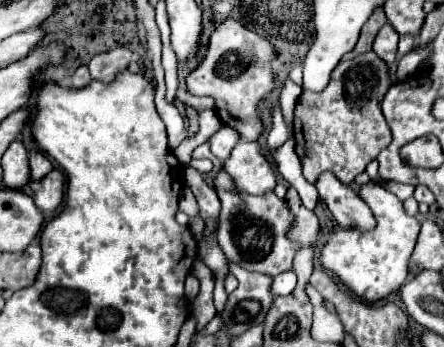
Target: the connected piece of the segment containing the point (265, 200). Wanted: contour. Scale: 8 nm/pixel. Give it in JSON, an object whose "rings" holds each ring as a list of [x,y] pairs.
{"rings":[[[221,168],[215,176],[215,190],[221,200],[217,242],[225,252],[227,260],[249,272],[261,272],[269,276],[277,276],[285,270],[291,270],[291,260],[299,246],[297,242],[291,242],[287,238],[289,226],[293,226],[293,214],[285,198],[277,198],[273,190],[263,196],[241,194],[235,188],[229,190],[229,184],[233,182],[229,174]]]}

